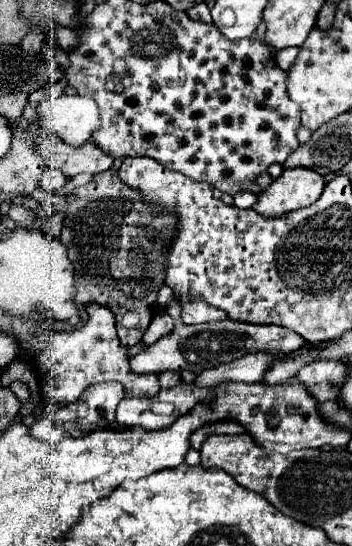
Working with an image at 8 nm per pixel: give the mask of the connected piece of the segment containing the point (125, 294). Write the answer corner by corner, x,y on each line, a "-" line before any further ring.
112,169
94,175
88,185
78,187
74,193
78,197
66,201
68,215
64,219
60,239
66,245
70,259
74,261
76,285
86,285
86,303
96,301
114,311
118,337
124,347
132,347
148,329
154,317
158,291
164,285
164,275
160,275
160,267
164,267
164,255
160,255
160,247
148,247
148,267
128,267
128,251
132,251
132,239
144,239
144,231
160,231
160,235
172,235
172,227
176,227
176,215
168,215
168,211
156,211
156,215
152,215
152,207
148,207
148,203
140,199
140,193
132,191
132,187
128,187
118,177
118,171
112,173

